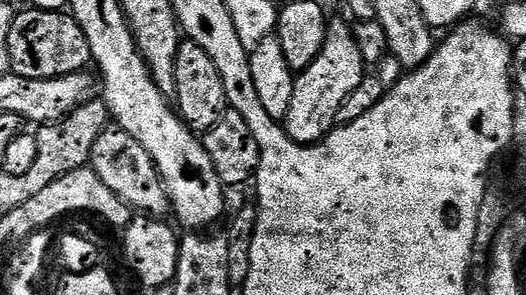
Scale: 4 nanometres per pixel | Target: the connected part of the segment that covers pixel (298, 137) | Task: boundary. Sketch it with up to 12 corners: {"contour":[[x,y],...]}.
{"contour":[[332,21],[321,56],[296,77],[289,137],[336,129],[365,67],[352,27]]}

